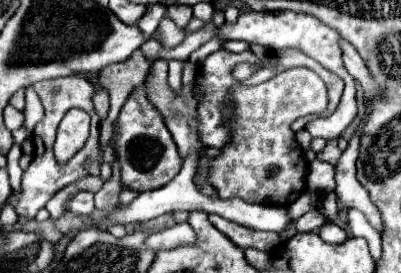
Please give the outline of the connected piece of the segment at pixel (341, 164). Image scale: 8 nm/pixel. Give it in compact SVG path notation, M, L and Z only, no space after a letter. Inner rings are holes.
M360 122L360 126L358 126L358 130L354 132L354 138L350 140L350 144L348 144L348 148L342 152L342 156L340 156L340 160L338 160L338 166L336 166L336 196L338 196L338 200L346 206L346 208L358 208L358 210L362 210L364 214L366 214L366 218L370 220L370 224L378 230L378 232L382 232L382 218L380 218L380 212L378 212L378 208L370 202L370 198L368 198L368 192L362 188L362 184L356 180L356 158L358 158L358 148L360 148L360 128L362 128L362 122Z

